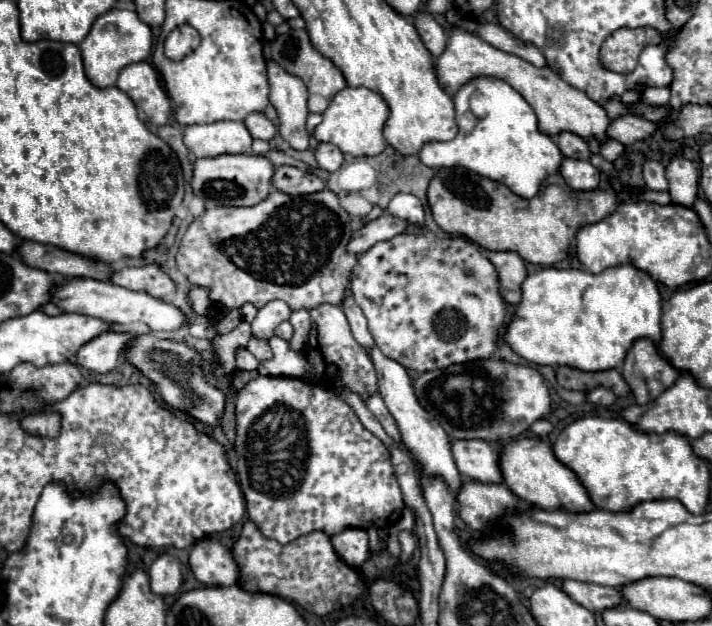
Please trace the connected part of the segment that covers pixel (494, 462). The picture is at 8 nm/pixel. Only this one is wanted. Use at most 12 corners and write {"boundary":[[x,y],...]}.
{"boundary":[[480,439],[452,441],[464,479],[504,483],[500,449]]}

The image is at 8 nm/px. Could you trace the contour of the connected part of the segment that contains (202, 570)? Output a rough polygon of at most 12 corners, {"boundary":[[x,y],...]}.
{"boundary":[[218,539],[190,551],[190,569],[204,585],[238,583],[232,551]]}

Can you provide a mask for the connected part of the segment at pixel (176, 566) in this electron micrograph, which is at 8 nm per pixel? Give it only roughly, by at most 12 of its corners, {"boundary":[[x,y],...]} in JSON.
{"boundary":[[168,553],[150,567],[150,587],[174,595],[182,585],[180,561]]}

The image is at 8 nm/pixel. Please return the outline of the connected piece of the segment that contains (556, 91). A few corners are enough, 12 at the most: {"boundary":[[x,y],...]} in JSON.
{"boundary":[[456,9],[434,59],[454,95],[472,77],[506,81],[546,135],[606,141],[598,103],[550,67],[538,69],[460,27]]}

